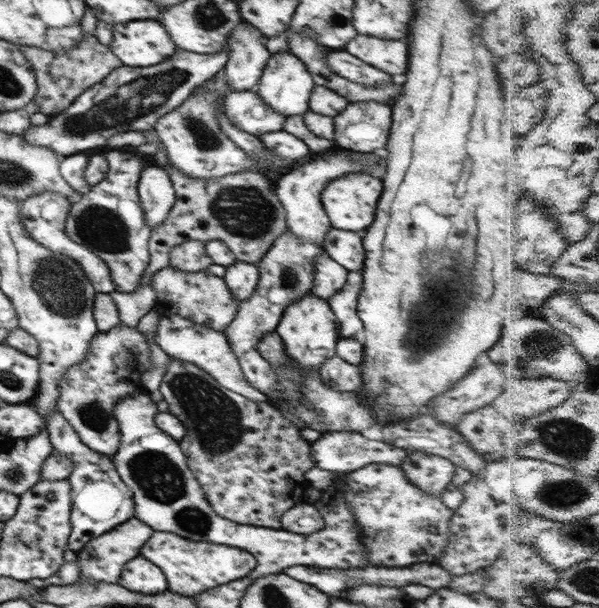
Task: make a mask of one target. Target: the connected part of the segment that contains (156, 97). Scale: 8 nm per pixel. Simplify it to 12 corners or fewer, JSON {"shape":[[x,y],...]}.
{"shape":[[177,49],[122,64],[22,138],[64,158],[153,129],[224,70]]}

